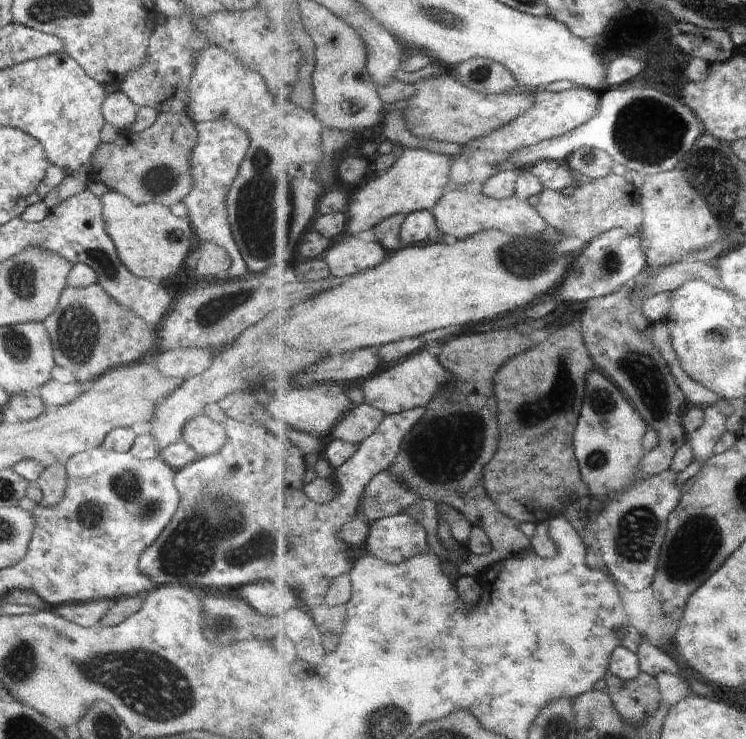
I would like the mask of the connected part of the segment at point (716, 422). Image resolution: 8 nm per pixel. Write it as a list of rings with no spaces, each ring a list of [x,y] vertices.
[[[718,405],[707,407],[705,413],[707,415],[704,424],[696,432],[688,434],[688,443],[693,449],[693,461],[698,459],[704,461],[704,464],[708,464],[715,455],[714,450],[716,450],[718,439],[726,434],[728,417],[720,412]]]

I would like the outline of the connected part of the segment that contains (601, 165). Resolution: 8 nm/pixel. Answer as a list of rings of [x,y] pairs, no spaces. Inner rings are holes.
[[[584,147],[576,151],[568,158],[568,163],[576,172],[585,174],[592,180],[611,175],[612,167],[616,164],[609,152],[592,147]]]

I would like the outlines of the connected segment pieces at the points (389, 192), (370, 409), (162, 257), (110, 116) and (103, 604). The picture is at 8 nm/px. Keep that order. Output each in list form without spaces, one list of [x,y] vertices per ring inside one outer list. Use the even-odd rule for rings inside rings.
[[[406,148],[384,175],[359,188],[348,208],[348,236],[357,237],[360,232],[374,228],[386,218],[402,213],[432,211],[445,195],[446,186],[452,182],[453,162],[456,156],[432,152],[422,148]]]
[[[366,402],[356,406],[346,415],[333,432],[335,439],[342,439],[361,445],[367,438],[378,432],[388,413]]]
[[[110,190],[99,199],[103,206],[102,214],[106,234],[113,240],[122,264],[135,277],[159,282],[163,278],[174,276],[182,268],[182,264],[185,263],[190,252],[190,240],[195,236],[187,218],[186,220],[182,220],[180,217],[176,218],[167,206],[162,206],[160,203],[135,205],[126,198],[126,195],[118,191]]]
[[[118,90],[110,93],[101,104],[101,111],[106,123],[110,123],[120,132],[128,129],[134,122],[139,106],[136,106],[128,96]]]
[[[100,599],[88,602],[66,603],[53,608],[66,620],[82,627],[99,624],[104,613],[116,602],[114,599]]]

